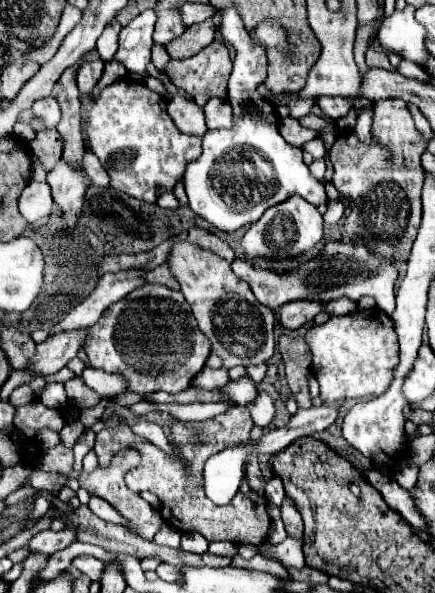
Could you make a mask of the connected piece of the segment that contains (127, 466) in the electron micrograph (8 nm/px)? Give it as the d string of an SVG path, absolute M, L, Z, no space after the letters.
M123 448L123 450L119 450L119 452L113 456L113 460L111 460L109 466L105 466L105 468L99 466L99 468L93 470L93 472L81 470L79 476L77 476L77 480L79 480L79 486L81 486L81 488L85 488L89 494L95 494L95 496L107 500L107 502L109 502L115 510L119 510L129 522L133 522L133 524L137 526L137 534L139 534L139 536L143 536L143 538L147 538L147 540L153 540L155 532L163 526L163 518L151 508L149 502L145 502L139 494L131 492L131 490L125 486L125 482L123 482L125 472L131 470L131 468L135 468L135 466L139 464L139 460L141 460L141 458L139 458L139 452L137 452L135 448Z

